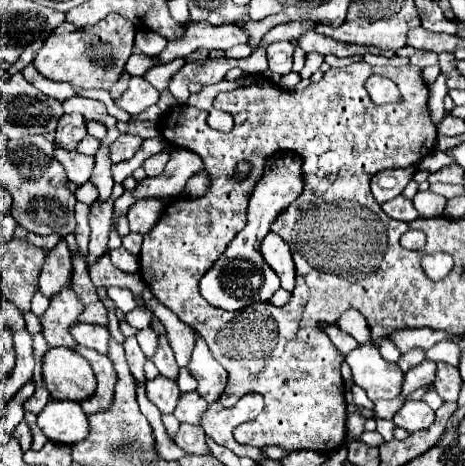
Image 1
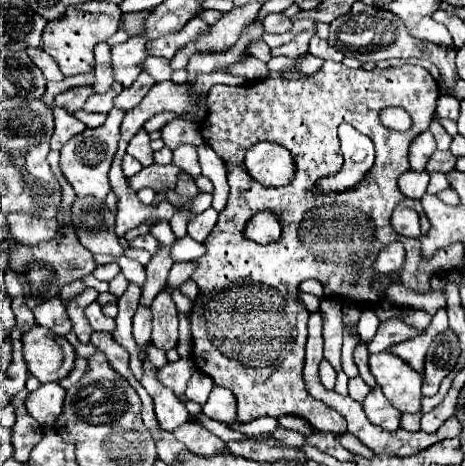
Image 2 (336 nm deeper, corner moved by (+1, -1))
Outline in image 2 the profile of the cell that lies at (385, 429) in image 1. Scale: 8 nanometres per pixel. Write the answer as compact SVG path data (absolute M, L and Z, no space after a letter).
M375 387L367 399L363 401L363 409L367 413L367 419L373 423L373 425L379 425L381 429L385 431L395 431L399 429L399 419L401 419L401 413L383 397L381 389Z

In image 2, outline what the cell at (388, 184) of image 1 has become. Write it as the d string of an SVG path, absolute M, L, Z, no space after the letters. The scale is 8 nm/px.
M429 131L421 133L409 147L409 163L411 163L411 171L415 173L423 173L425 171L425 165L431 157L431 153L435 151L435 139Z

